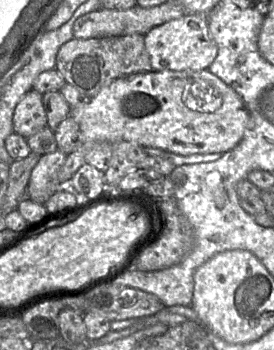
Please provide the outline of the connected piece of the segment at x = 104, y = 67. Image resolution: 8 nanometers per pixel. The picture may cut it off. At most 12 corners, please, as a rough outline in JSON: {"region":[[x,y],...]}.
{"region":[[142,34],[73,38],[56,69],[92,98],[153,71]]}

